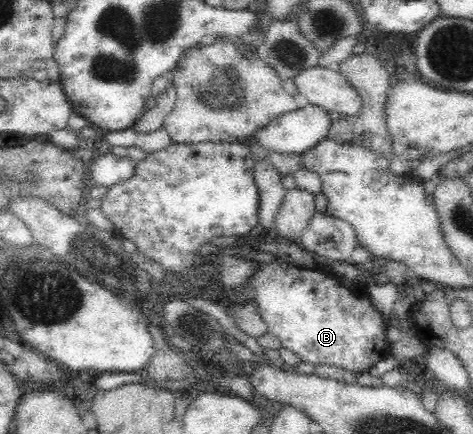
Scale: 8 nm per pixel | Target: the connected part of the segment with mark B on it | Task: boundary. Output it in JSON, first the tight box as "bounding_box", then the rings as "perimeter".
{"bounding_box":[224,257,391,374],"perimeter":[[[277,257],[275,262],[263,263],[257,267],[256,273],[241,286],[226,289],[224,295],[234,303],[249,303],[253,299],[259,305],[257,309],[267,324],[268,332],[281,342],[282,347],[297,354],[300,362],[313,366],[335,366],[353,374],[361,374],[369,372],[379,360],[391,354],[387,339],[389,325],[371,303],[367,284],[354,283],[345,277],[325,272],[320,267],[297,267]]]}

